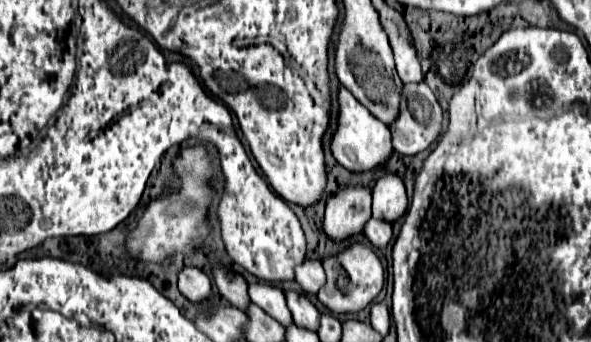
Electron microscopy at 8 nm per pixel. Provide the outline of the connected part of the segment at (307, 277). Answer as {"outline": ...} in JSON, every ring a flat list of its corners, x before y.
{"outline":[[307,257,303,265,295,269,295,281,301,285,301,289,307,295,317,295,319,289,325,285,325,271,319,261,313,261]]}

